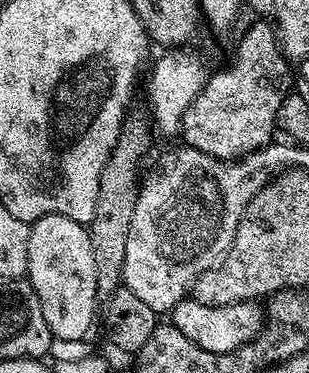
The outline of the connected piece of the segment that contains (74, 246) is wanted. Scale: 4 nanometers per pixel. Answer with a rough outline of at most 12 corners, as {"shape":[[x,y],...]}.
{"shape":[[63,215],[31,223],[26,275],[51,336],[94,323],[87,228]]}

